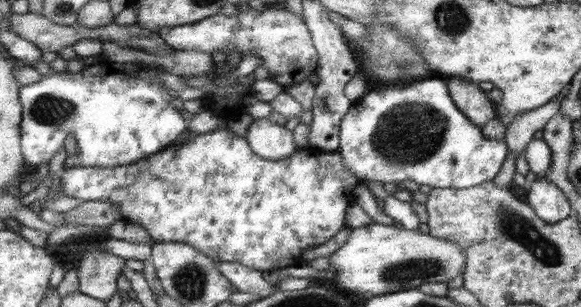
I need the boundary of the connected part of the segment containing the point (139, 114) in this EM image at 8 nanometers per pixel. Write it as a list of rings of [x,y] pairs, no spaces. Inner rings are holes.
[[[104,59],[94,65],[86,65],[78,73],[56,73],[43,77],[39,83],[21,87],[22,151],[27,166],[37,169],[41,164],[51,162],[59,148],[64,147],[69,134],[75,137],[79,154],[67,157],[64,164],[67,169],[69,166],[115,168],[135,164],[165,149],[187,126],[183,116],[171,104],[171,98],[159,80],[159,74],[163,71],[159,65],[153,63],[118,63]]]

